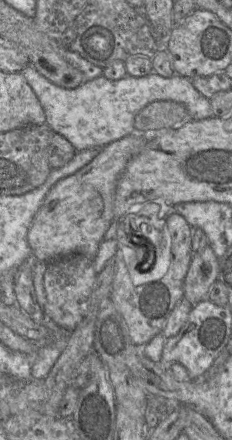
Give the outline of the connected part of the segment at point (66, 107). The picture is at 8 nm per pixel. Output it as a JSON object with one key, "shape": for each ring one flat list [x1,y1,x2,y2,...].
{"shape":[[27,65,21,74,37,96,45,113,45,123,65,137,76,151,103,148,135,132,134,120,140,110,158,100,171,100,184,105,192,120,213,116,210,100,193,86,191,79,174,74,165,78,152,72,146,76,126,75,118,80,99,76,85,80,74,89,59,87,41,75,32,65]]}

